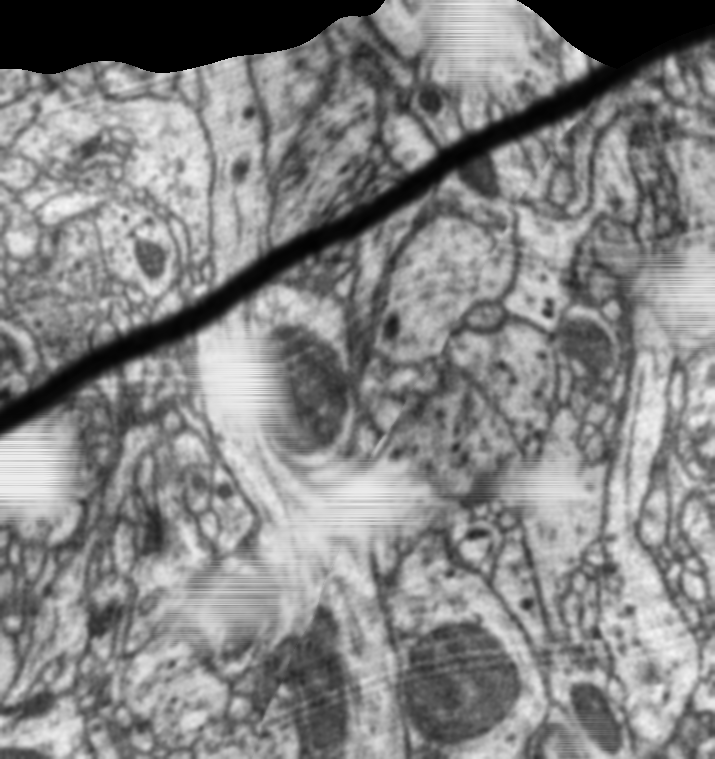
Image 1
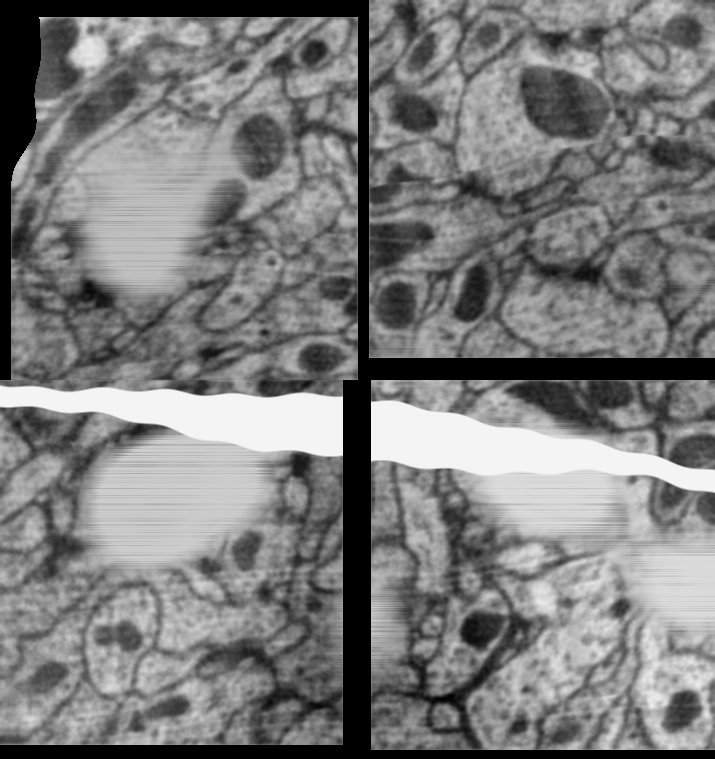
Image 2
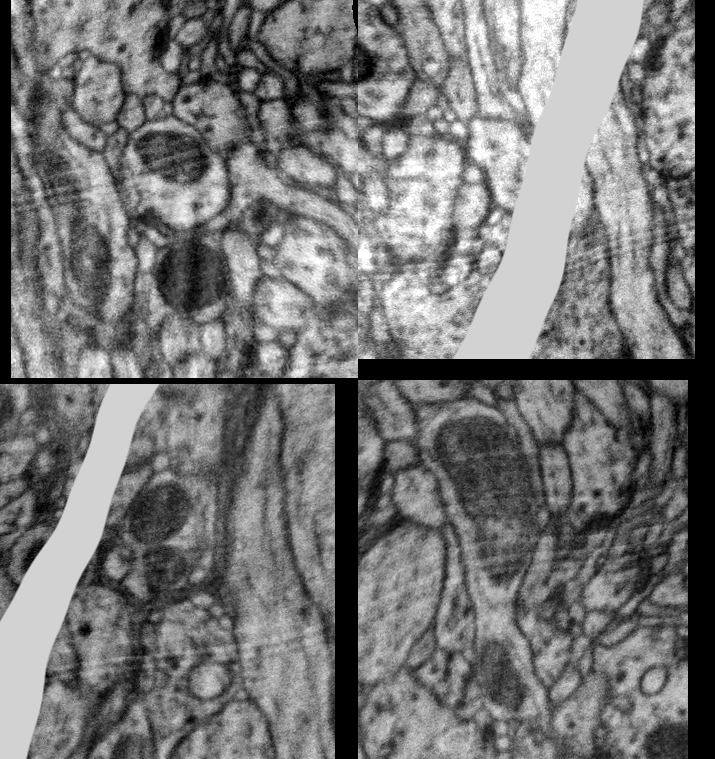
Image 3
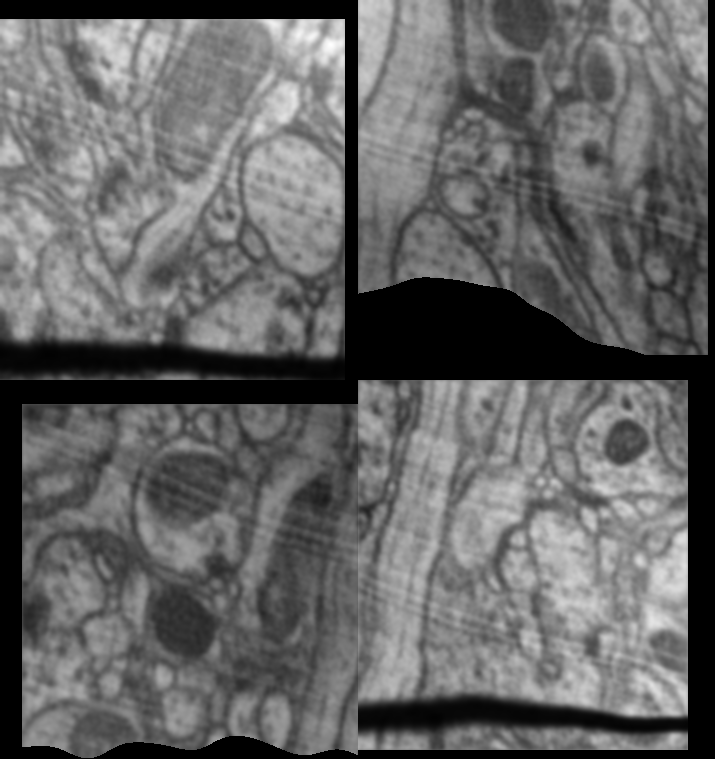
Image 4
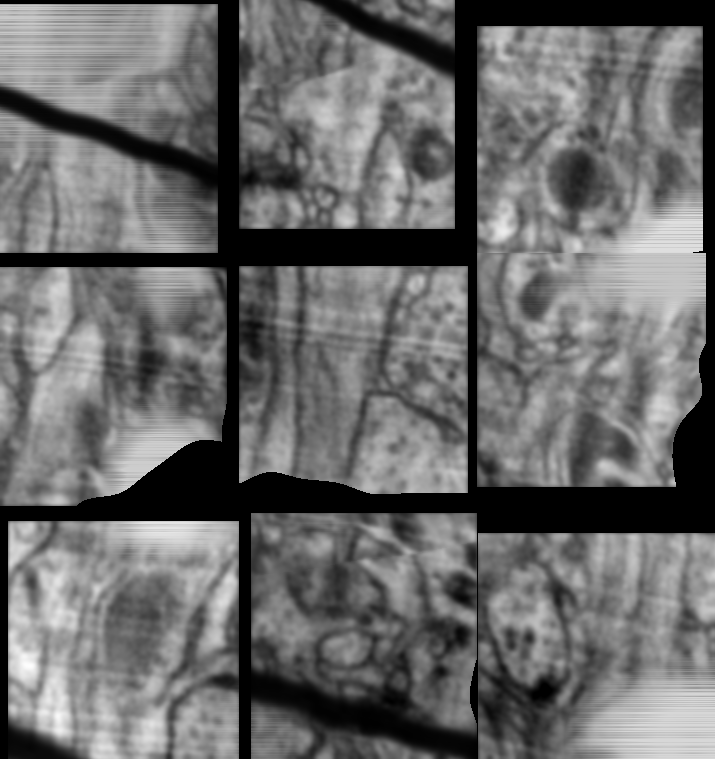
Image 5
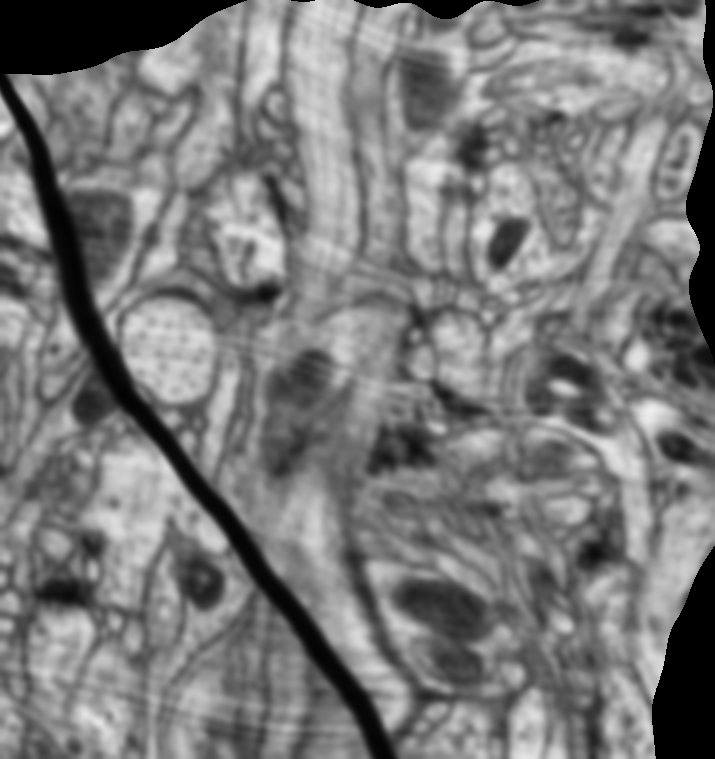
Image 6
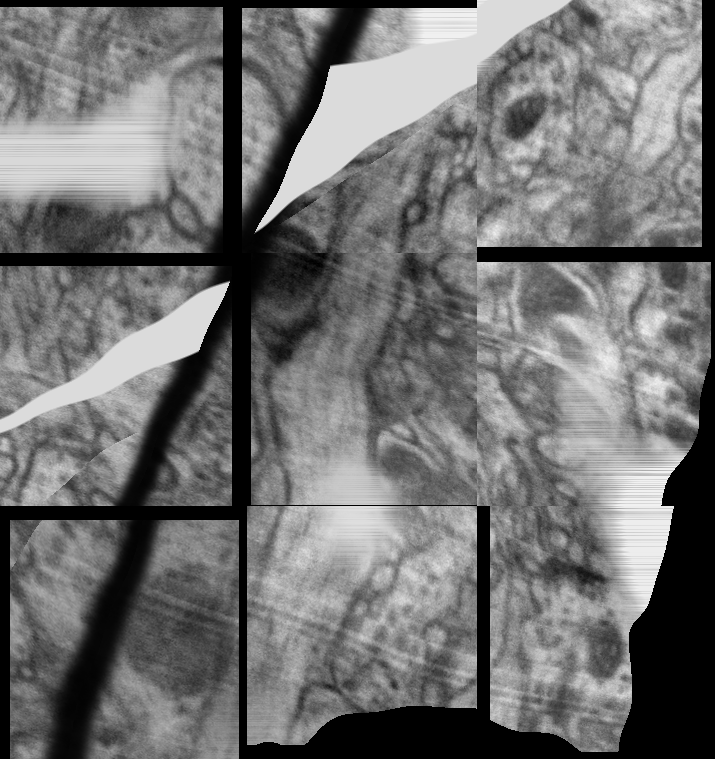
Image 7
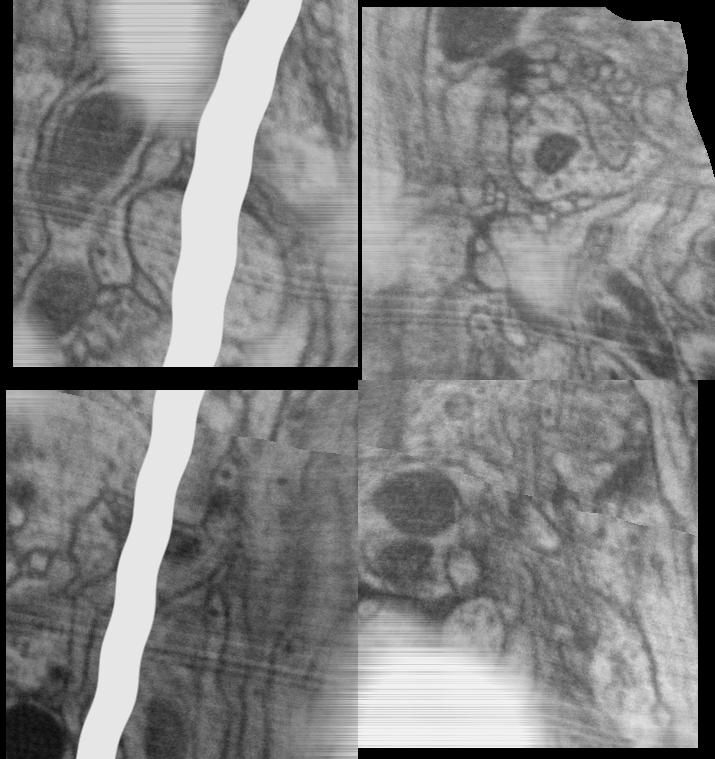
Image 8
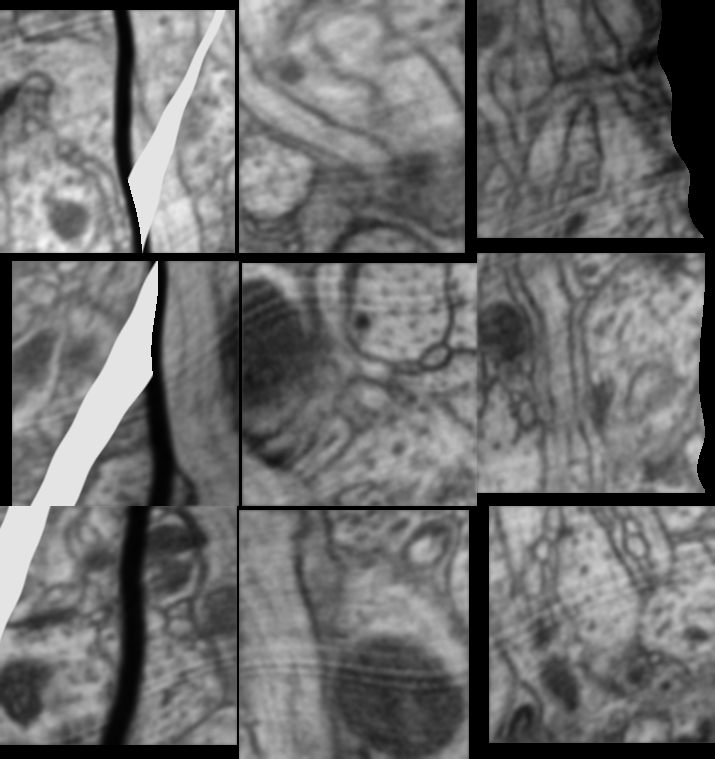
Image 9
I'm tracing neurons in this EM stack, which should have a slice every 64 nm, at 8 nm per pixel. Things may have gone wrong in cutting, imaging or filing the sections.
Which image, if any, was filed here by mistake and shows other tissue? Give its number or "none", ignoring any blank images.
2

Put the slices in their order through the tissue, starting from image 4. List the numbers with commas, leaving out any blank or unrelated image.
4, 3, 8, 6, 5, 7, 9, 1

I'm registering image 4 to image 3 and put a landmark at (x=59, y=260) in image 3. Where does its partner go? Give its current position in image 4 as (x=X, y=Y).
(x=307, y=614)

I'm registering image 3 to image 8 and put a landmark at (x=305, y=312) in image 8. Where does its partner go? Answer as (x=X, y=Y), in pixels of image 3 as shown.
(x=687, y=250)

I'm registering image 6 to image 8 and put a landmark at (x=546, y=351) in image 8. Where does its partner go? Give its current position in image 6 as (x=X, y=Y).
(x=474, y=437)

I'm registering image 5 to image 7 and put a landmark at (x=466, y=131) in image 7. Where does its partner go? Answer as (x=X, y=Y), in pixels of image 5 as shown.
(x=711, y=622)

